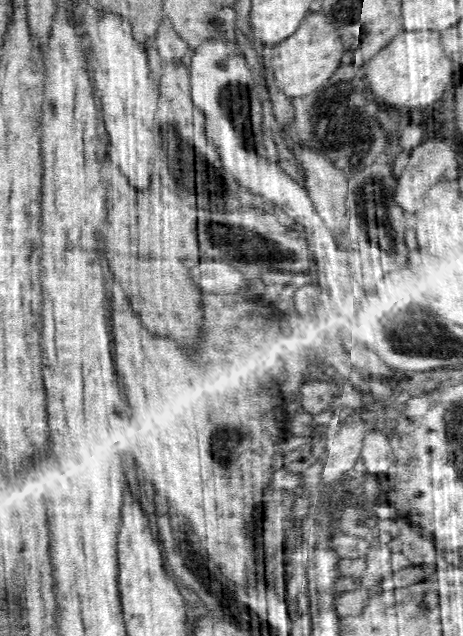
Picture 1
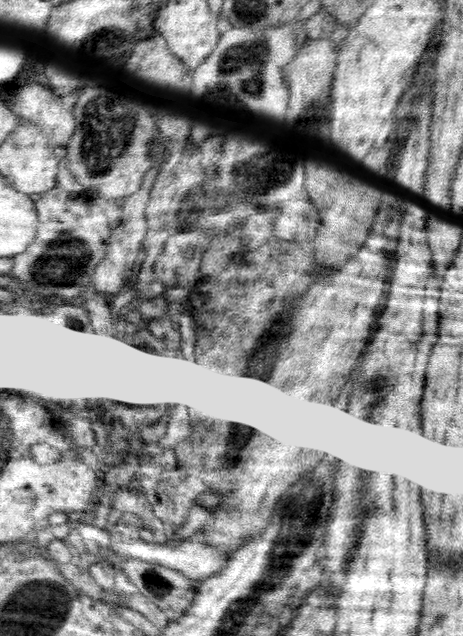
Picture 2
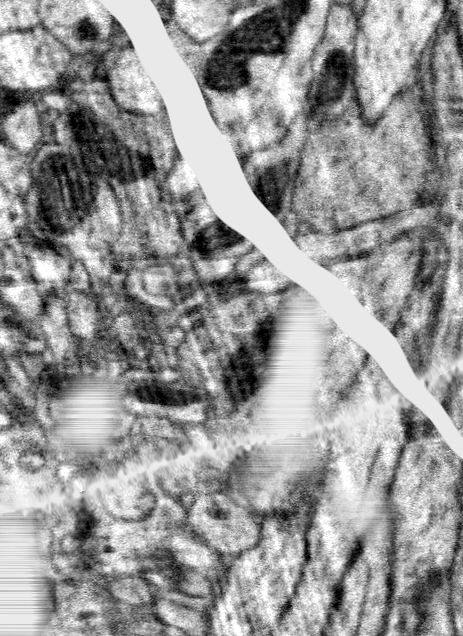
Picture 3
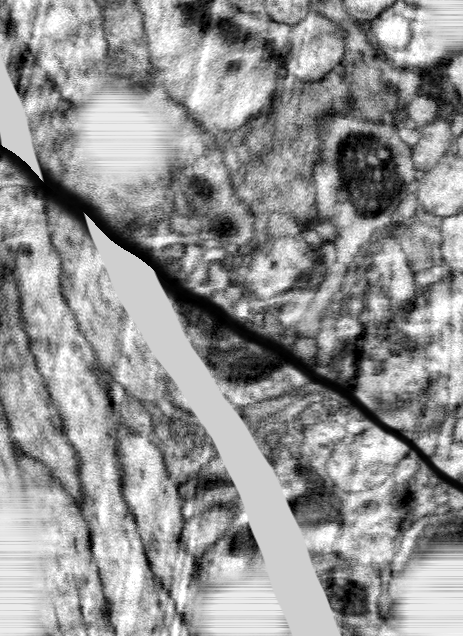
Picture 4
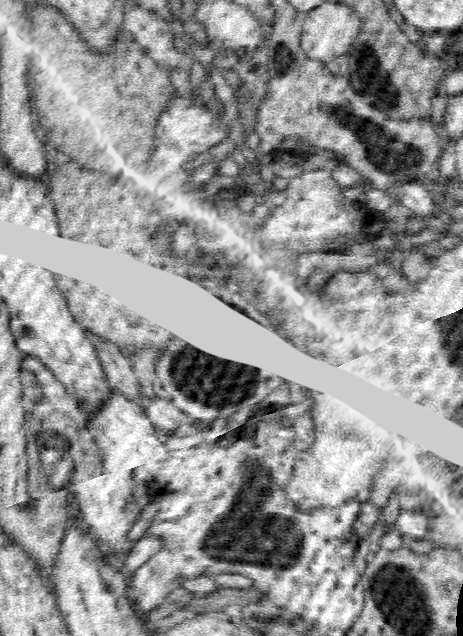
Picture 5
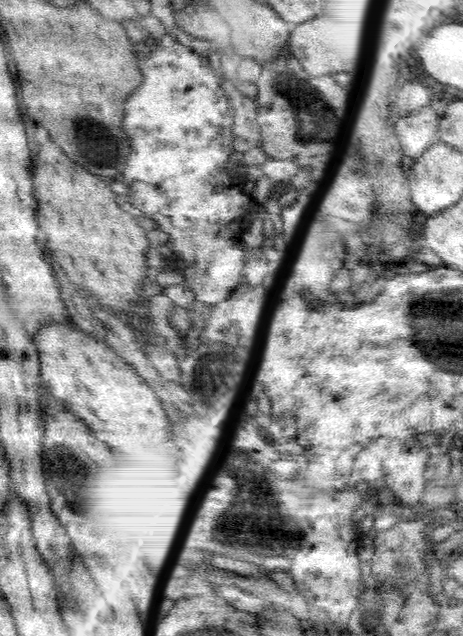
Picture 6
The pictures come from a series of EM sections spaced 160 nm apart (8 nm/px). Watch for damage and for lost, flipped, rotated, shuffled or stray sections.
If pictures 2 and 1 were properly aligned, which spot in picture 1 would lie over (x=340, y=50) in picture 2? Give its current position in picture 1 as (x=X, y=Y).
(x=139, y=36)

